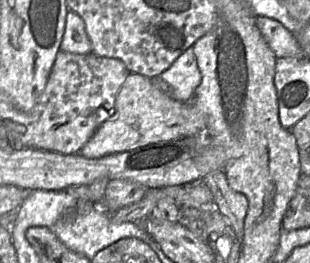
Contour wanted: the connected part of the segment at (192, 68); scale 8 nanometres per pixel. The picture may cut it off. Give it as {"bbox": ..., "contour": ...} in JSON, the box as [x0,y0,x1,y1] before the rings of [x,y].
{"bbox":[159,46,201,102],"contour":[[[193,46],[184,51],[170,68],[159,76],[159,80],[166,86],[174,100],[190,102],[201,83],[201,73]]]}

